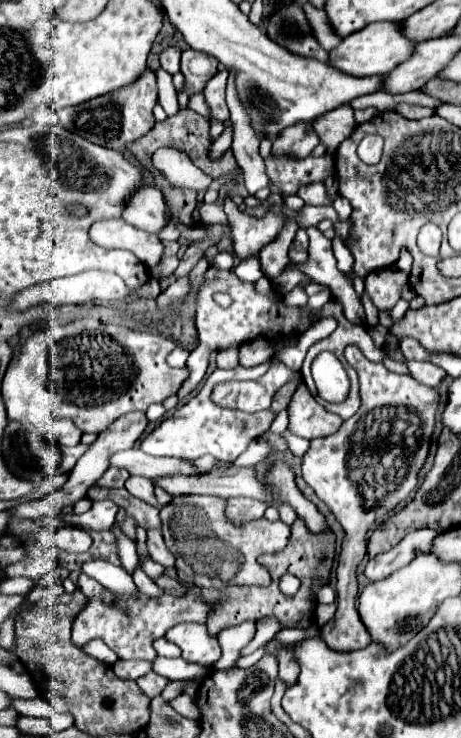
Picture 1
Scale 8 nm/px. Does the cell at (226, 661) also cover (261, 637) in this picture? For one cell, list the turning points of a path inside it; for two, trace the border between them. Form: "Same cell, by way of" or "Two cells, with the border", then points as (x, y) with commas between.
Two cells, with the border (243, 656), (241, 654), (241, 651), (250, 643), (250, 641), (252, 641), (252, 639), (255, 637), (255, 634), (257, 633), (256, 623)

